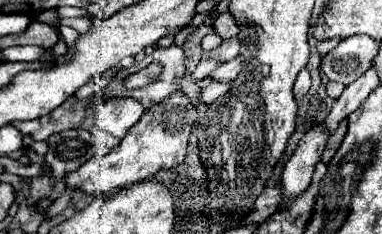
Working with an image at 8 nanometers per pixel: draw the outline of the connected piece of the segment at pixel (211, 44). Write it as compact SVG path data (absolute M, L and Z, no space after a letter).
M211 27L211 31L209 31L209 33L203 37L203 41L201 41L201 47L203 47L205 53L209 53L209 51L217 49L221 43L223 43L223 39L221 39L221 37L215 33L215 29Z

